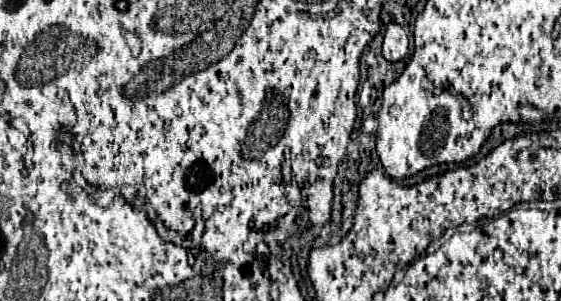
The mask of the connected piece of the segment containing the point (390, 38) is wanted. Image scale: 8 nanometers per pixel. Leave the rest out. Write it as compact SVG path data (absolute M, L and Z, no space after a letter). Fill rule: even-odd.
M389 24L387 32L385 32L385 40L383 40L383 56L389 62L397 62L401 58L407 56L407 32L399 26L399 24Z

